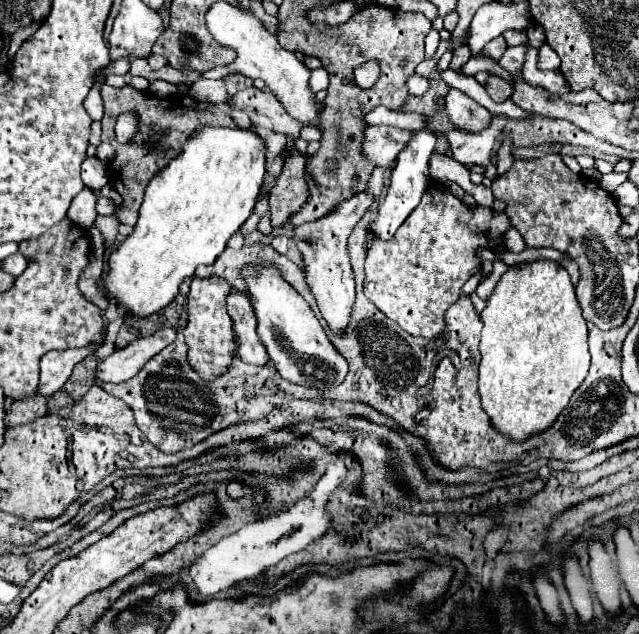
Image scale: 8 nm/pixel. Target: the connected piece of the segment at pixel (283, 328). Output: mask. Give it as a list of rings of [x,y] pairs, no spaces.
[[[267,261],[245,265],[241,277],[247,283],[247,297],[255,309],[257,337],[265,345],[277,373],[283,379],[305,387],[327,389],[339,385],[347,375],[345,357],[329,341],[309,303],[283,279],[279,267]]]

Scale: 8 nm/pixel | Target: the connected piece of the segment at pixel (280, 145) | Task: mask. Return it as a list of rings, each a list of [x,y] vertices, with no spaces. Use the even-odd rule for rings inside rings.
[[[251,125],[255,127],[255,131],[259,131],[259,135],[263,135],[263,139],[267,139],[267,149],[269,149],[269,157],[277,157],[281,153],[287,153],[287,139],[281,133],[275,131],[267,131],[261,125]]]

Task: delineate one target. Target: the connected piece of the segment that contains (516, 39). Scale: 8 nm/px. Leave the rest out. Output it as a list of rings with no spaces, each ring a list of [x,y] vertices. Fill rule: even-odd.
[[[507,30],[502,35],[507,41],[508,46],[517,46],[528,41],[526,31]]]

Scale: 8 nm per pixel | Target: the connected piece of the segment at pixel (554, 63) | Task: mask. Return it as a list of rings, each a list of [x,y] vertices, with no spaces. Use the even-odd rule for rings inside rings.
[[[545,43],[541,49],[539,49],[539,57],[537,57],[537,67],[539,69],[549,69],[549,71],[557,71],[561,65],[561,59],[559,55]]]

